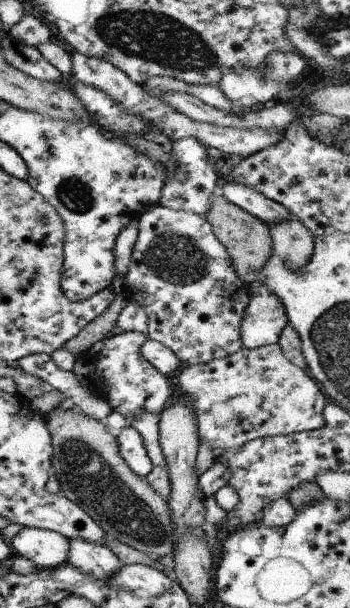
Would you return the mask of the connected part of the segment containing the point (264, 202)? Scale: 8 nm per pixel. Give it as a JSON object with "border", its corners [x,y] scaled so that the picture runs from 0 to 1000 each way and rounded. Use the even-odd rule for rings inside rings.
{"border":[[[657,296],[629,298],[623,316],[634,317],[649,331],[689,340],[714,354],[740,357],[766,370],[826,363],[826,357],[831,357],[831,350],[803,334],[789,334],[751,317],[740,317],[706,304],[689,304],[677,298],[671,301]]]}

